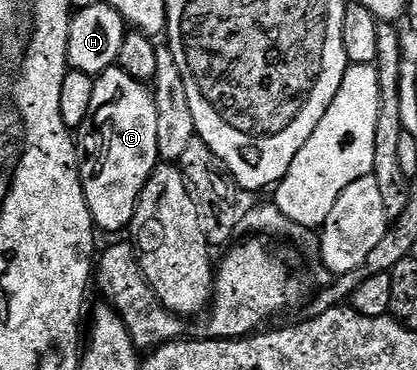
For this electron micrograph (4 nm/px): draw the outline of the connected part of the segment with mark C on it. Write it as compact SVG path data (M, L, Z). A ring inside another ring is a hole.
M112 68L95 78L88 119L99 125L103 159L83 179L91 219L103 230L130 227L141 192L161 159L157 148L157 108L152 91L124 70Z

